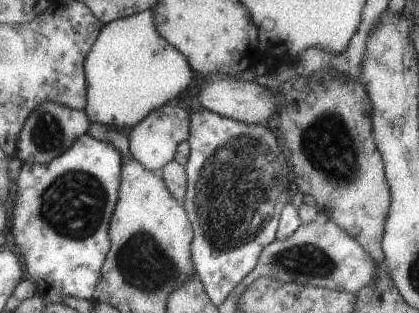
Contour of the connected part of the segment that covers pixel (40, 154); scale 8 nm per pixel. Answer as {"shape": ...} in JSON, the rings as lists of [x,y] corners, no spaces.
{"shape":[[[56,102],[40,104],[30,114],[19,142],[17,158],[22,164],[48,164],[68,152],[84,134],[89,133],[92,123],[85,110],[74,110]]]}

